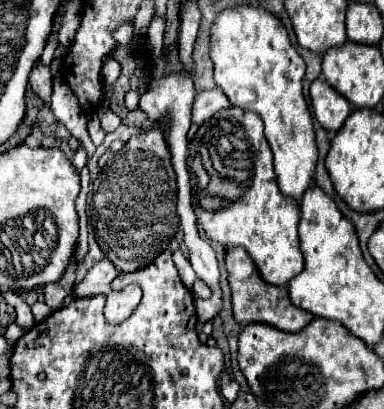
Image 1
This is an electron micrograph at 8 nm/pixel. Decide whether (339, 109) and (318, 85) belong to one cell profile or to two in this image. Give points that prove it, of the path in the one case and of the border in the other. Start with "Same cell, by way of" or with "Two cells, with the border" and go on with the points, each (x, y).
Same cell, by way of (332, 102)

